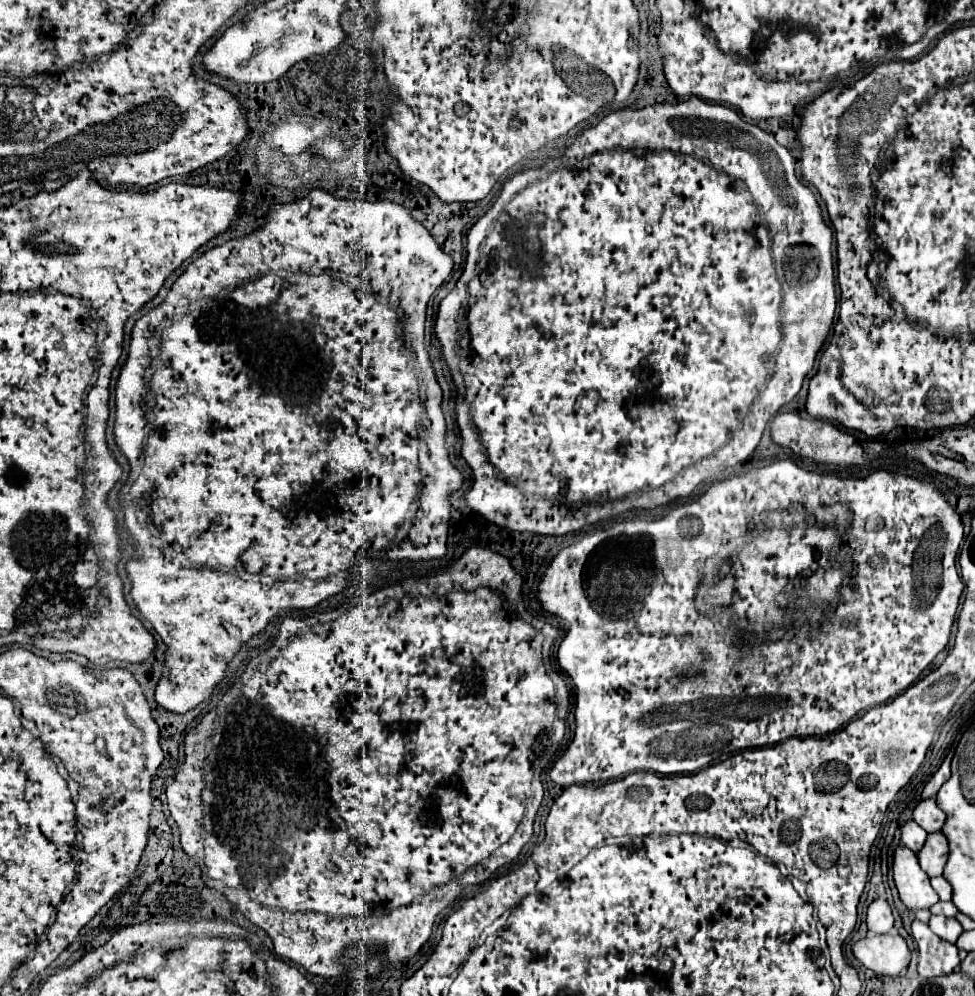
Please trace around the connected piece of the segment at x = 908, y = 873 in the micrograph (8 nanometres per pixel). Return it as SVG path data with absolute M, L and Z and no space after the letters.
M899 843L893 853L893 879L901 901L913 911L929 909L939 901L927 873L919 867L917 853L903 843Z

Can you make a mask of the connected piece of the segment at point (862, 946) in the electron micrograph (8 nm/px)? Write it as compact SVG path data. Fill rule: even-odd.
M867 935L853 945L855 957L879 975L899 975L911 961L911 951L901 935Z

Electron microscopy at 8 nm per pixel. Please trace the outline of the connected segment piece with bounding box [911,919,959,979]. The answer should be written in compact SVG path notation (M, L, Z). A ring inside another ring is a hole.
M915 919L913 925L911 925L911 933L913 933L913 939L919 947L917 969L919 969L919 975L923 979L947 975L959 965L957 947L953 943L947 943L947 941L939 939L929 929L927 923L921 923L921 921Z

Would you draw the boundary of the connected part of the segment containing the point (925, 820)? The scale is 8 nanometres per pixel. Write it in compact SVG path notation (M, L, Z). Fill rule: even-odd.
M923 799L915 811L913 811L913 819L927 831L927 833L933 833L933 831L941 831L947 815L937 807L935 799Z

